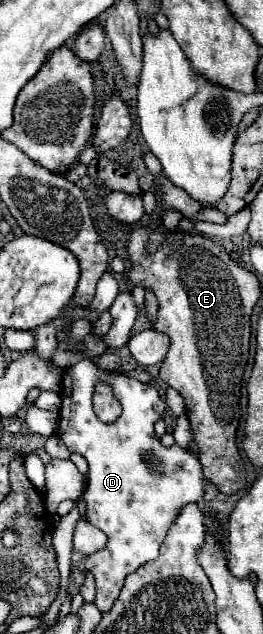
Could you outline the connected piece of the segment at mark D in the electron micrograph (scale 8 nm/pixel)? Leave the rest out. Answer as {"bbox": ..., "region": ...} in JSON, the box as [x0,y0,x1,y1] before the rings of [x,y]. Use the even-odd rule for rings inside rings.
{"bbox":[59,359,203,611],"region":[[[83,359],[63,371],[61,379],[61,411],[59,439],[71,453],[79,453],[89,463],[87,473],[87,521],[107,535],[107,545],[97,555],[85,557],[83,565],[95,575],[95,605],[109,611],[123,581],[143,563],[157,559],[159,545],[177,513],[187,503],[197,503],[203,495],[201,463],[193,453],[177,445],[163,447],[155,437],[155,421],[165,413],[155,387],[121,373],[109,373]],[[97,383],[113,387],[113,395],[123,407],[115,423],[101,423],[91,407]]]}

